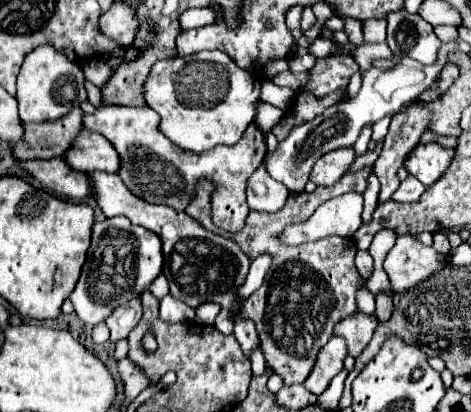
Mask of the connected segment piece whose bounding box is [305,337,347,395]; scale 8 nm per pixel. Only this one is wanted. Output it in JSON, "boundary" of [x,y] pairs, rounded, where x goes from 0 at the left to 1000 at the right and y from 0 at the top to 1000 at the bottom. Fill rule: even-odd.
{"boundary":[[[703,818],[703,828],[677,852],[673,881],[669,881],[660,910],[652,915],[648,939],[665,959],[682,959],[699,939],[703,920],[728,896],[732,867],[737,867],[732,828],[724,818]]]}

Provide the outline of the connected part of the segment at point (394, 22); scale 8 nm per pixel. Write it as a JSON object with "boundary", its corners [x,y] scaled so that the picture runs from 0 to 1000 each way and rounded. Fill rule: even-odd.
{"boundary":[[[860,22],[826,32],[817,104],[843,138],[873,138],[902,158],[928,143],[928,119],[936,109],[919,66]]]}

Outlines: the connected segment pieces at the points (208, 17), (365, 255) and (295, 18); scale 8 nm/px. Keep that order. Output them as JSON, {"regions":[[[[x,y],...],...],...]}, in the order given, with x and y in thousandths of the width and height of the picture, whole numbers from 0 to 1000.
{"regions":[[[[401,22],[380,41],[384,75],[401,75],[410,66],[435,66],[456,51],[456,36],[448,22]]],[[[762,609],[754,624],[754,648],[762,658],[762,667],[771,677],[783,677],[792,663],[792,624],[783,619],[783,609]]],[[[626,12],[607,32],[607,58],[622,90],[626,90],[626,100],[643,85],[643,75],[639,75],[637,63],[639,27],[643,27],[643,17],[639,17],[639,12]]]]}

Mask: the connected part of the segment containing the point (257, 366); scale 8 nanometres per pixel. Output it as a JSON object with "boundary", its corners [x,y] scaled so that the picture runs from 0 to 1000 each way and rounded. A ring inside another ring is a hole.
{"boundary":[[[554,837],[537,852],[533,886],[537,886],[537,910],[554,910],[554,905],[563,900],[563,867],[558,867],[558,857],[554,857]]]}

